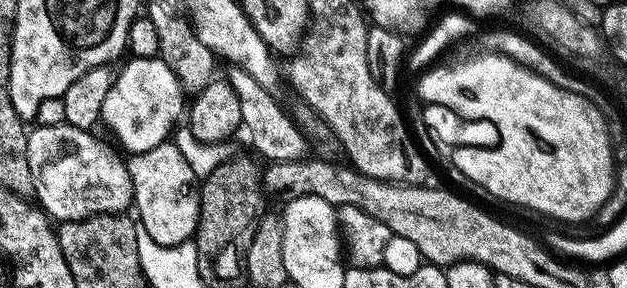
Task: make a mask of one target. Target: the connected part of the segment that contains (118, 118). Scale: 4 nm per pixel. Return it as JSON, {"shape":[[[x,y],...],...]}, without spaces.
{"shape":[[[160,56],[132,57],[129,62],[124,70],[121,68],[117,72],[114,87],[110,87],[106,94],[106,103],[102,103],[102,121],[128,148],[129,154],[145,153],[173,136],[186,109],[186,94],[174,71],[166,67]]]}

